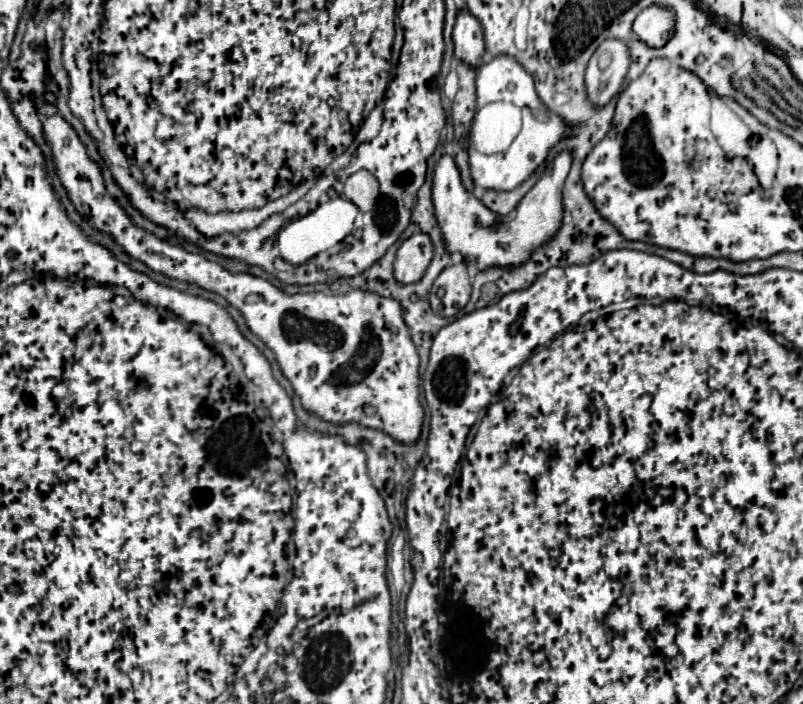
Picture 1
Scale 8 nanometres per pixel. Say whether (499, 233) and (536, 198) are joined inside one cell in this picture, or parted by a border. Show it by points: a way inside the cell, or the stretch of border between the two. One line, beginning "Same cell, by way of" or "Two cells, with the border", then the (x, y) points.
Same cell, by way of (519, 234)

